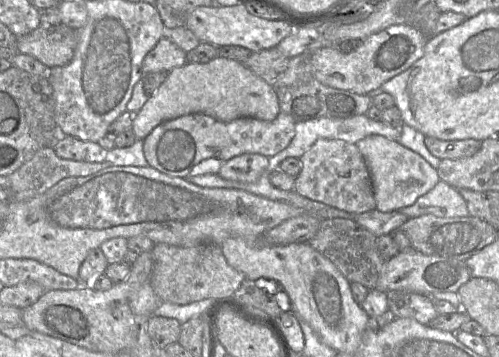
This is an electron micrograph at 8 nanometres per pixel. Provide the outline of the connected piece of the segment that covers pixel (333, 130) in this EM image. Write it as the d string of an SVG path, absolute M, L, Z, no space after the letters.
M357 115L350 118L327 118L322 117L305 122L295 123L295 135L289 145L279 153L269 158L268 173L278 169L278 165L287 157L300 158L318 139L339 139L351 144L369 135L382 135L388 139L398 141L401 128L394 128L381 121L370 119L367 115Z

